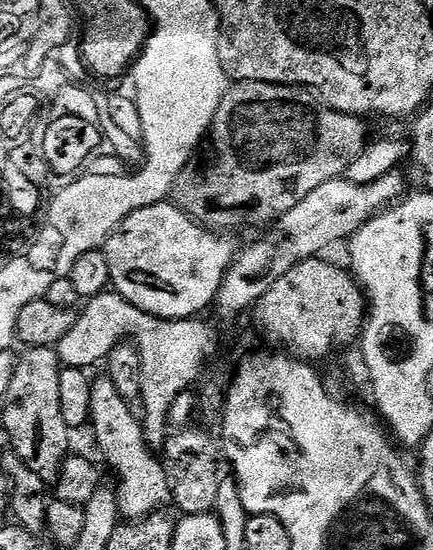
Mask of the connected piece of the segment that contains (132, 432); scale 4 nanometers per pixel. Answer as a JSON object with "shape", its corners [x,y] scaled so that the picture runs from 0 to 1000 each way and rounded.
{"shape":[[[229,682],[229,691],[219,689],[208,700],[212,713],[212,735],[208,738],[208,762],[203,765],[206,784],[217,784],[217,800],[226,805],[226,822],[245,835],[245,844],[259,856],[273,864],[268,885],[273,889],[273,935],[275,940],[289,942],[293,947],[328,945],[337,938],[349,938],[356,931],[367,929],[374,916],[390,918],[397,909],[397,873],[388,864],[388,853],[372,835],[365,836],[351,820],[346,807],[337,802],[330,789],[328,765],[300,740],[303,729],[289,727],[277,716],[277,709],[268,709],[268,702],[259,702],[252,684]]]}

